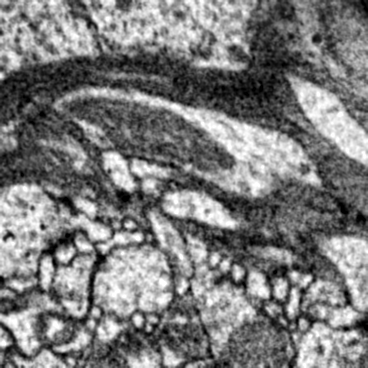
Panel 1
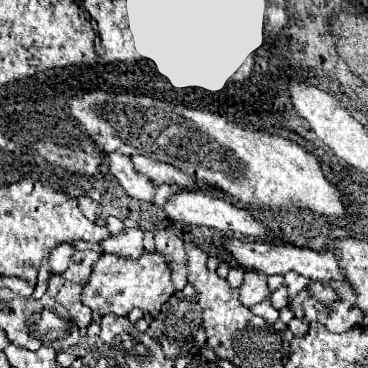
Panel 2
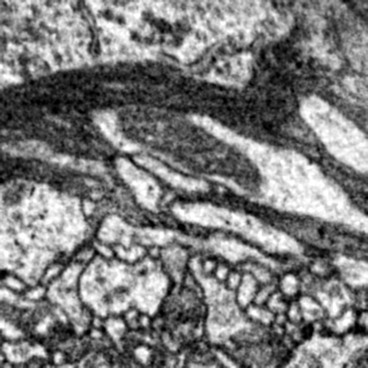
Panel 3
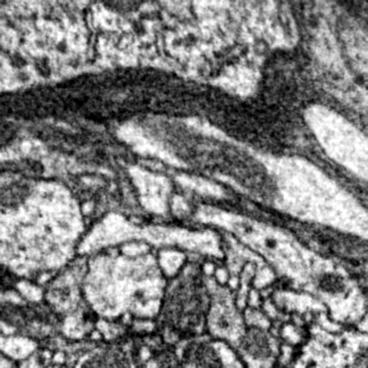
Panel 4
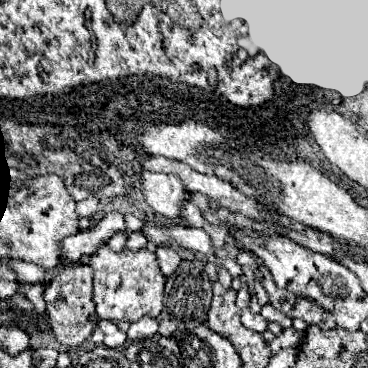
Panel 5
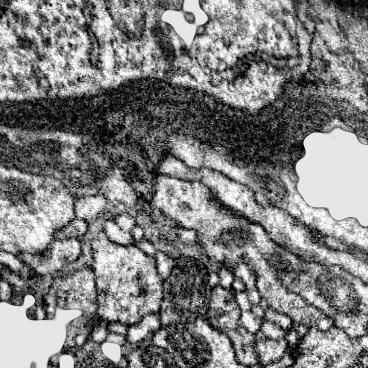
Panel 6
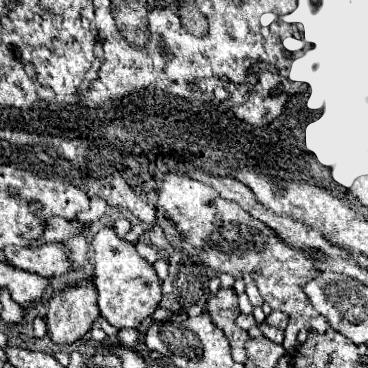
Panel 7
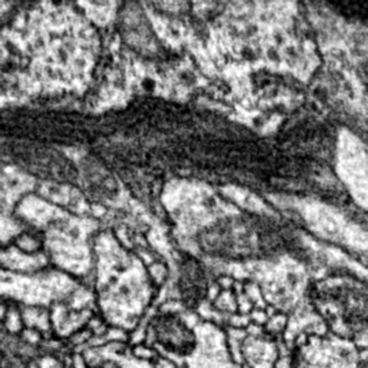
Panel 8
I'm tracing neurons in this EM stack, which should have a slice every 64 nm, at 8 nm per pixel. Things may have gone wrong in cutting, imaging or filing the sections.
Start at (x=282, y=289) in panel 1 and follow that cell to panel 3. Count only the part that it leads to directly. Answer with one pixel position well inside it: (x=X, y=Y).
(x=279, y=306)

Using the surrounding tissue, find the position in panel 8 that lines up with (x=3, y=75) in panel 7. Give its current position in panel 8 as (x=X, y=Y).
(x=3, y=75)

